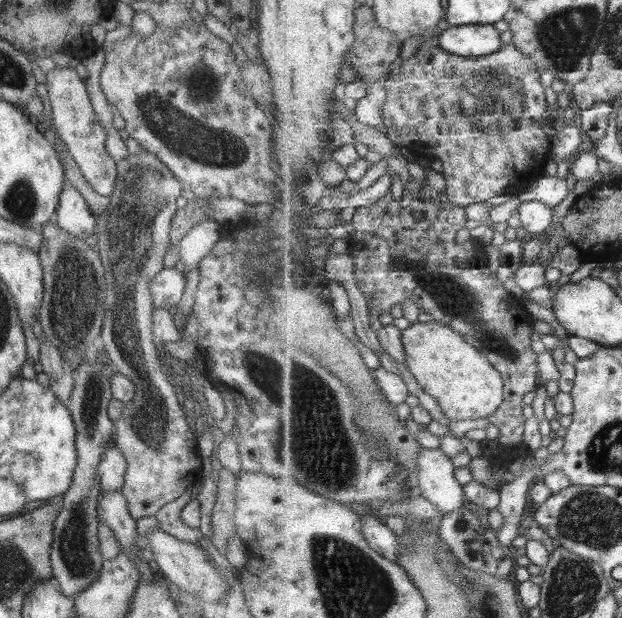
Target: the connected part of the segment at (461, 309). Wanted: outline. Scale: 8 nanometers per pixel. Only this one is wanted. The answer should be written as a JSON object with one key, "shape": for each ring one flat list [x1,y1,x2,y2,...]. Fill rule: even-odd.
{"shape":[[425,169,425,179,416,181,412,179,403,184,403,196,392,198,384,196,376,203,368,203,351,209,349,223,354,227,355,233,349,237,350,254,357,264,358,288,372,304,371,320,378,320,380,314,389,313,395,304,403,304,412,300,416,302,423,312,428,312,434,320,457,330,478,350,485,354,505,379,505,400,494,415,485,419,498,426,500,436,497,438,501,452,493,460,489,460,490,471,504,467,509,471,510,462,528,454,524,444,524,396,538,388,539,355,532,350,532,331,534,318,520,304,520,298,513,296,501,281,496,278,495,268,486,266,485,245,479,240,461,242,458,234,466,231,468,222,465,207,455,205,447,195,447,180,443,173],[392,208,396,208,396,216,392,216]]}

